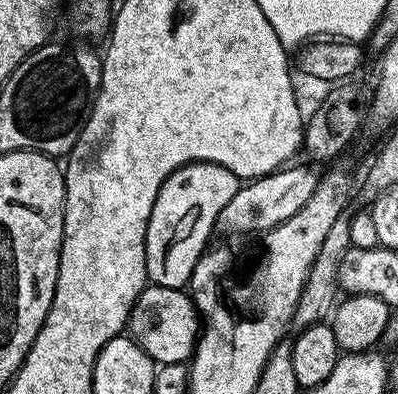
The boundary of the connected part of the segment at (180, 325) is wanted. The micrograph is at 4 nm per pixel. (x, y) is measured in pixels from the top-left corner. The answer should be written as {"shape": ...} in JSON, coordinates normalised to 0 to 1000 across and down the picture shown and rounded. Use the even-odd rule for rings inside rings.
{"shape":[[[374,721],[329,782],[319,848],[352,873],[384,919],[417,929],[432,919],[472,921],[482,911],[508,825],[500,779],[465,736]]]}

